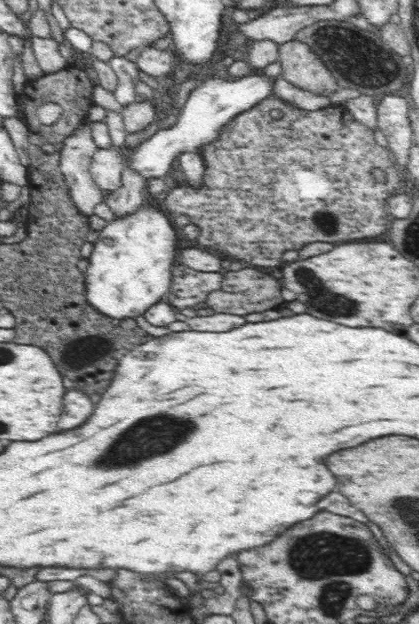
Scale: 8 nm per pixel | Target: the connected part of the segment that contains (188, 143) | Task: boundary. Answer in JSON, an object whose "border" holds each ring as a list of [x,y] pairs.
{"border":[[[256,70],[254,73],[228,81],[211,75],[194,88],[177,117],[177,122],[169,129],[159,129],[156,134],[140,143],[128,156],[128,165],[134,167],[146,182],[150,178],[162,178],[170,172],[170,164],[178,154],[191,152],[202,155],[202,148],[212,145],[222,134],[222,130],[239,114],[246,113],[255,104],[271,95],[273,82],[276,78]]]}

